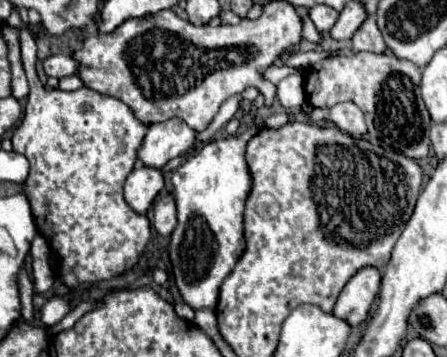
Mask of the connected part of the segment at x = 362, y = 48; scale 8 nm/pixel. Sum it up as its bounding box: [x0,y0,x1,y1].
[351,16,387,54]

